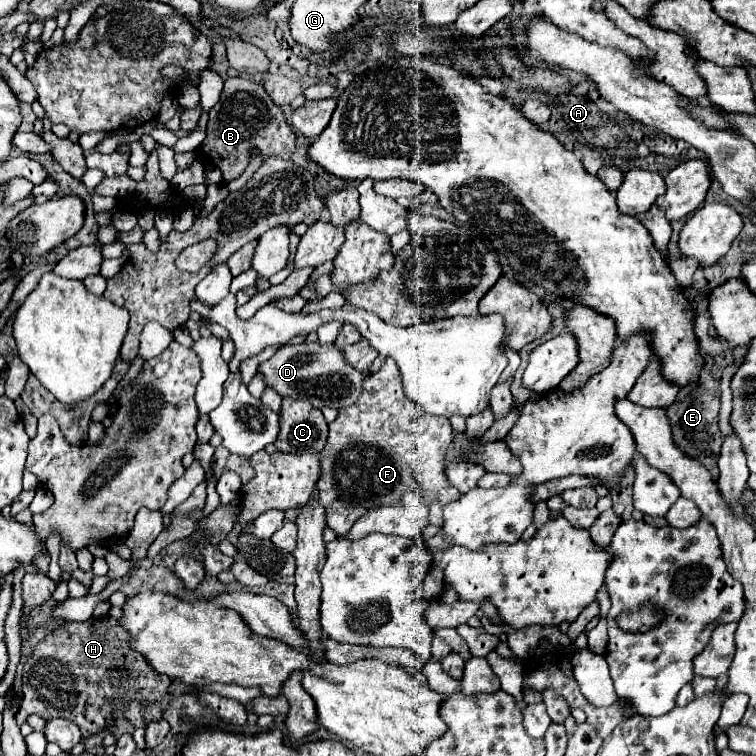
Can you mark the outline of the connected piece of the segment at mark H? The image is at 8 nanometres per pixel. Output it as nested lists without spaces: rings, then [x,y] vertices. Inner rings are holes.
[[[112,617],[104,619],[90,619],[84,623],[68,623],[52,633],[48,633],[30,653],[30,657],[24,663],[22,669],[22,703],[20,711],[16,713],[16,723],[22,725],[30,713],[40,715],[42,719],[52,719],[52,717],[64,717],[76,723],[82,731],[82,737],[88,737],[92,733],[110,729],[112,725],[112,699],[116,697],[136,697],[140,701],[160,701],[170,687],[174,679],[168,675],[160,675],[152,669],[148,661],[144,661],[142,653],[132,651],[128,645],[128,631]],[[116,671],[130,671],[132,677],[130,681],[120,681]]]

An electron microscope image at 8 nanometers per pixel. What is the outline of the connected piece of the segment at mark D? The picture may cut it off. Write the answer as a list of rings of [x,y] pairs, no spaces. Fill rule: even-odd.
[[[300,343],[300,345],[284,345],[280,347],[268,361],[264,361],[258,371],[264,377],[266,387],[274,389],[280,397],[296,397],[310,401],[314,407],[348,407],[360,397],[362,381],[366,373],[354,371],[344,359],[342,351],[334,345],[318,345],[318,343]]]

